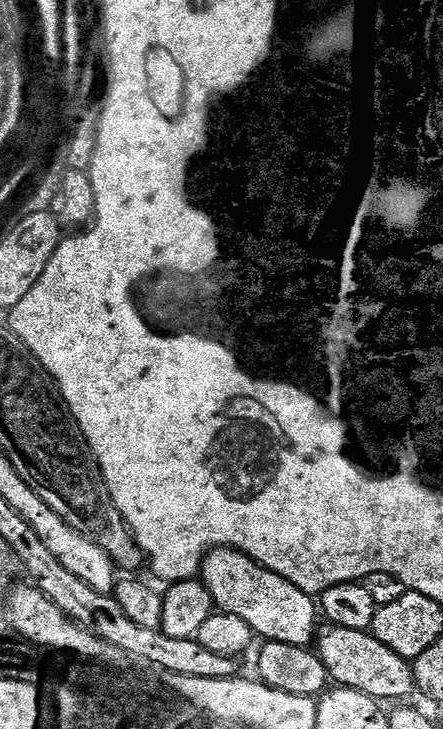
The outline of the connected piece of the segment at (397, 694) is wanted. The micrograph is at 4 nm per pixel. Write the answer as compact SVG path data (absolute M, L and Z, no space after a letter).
M328 626L325 629L325 632L323 629L318 636L318 644L320 640L318 655L326 666L328 679L333 685L352 688L379 702L407 701L404 699L414 692L412 666L409 661L394 654L390 646L382 646L382 642L378 642L378 638L374 638L371 631L359 632L335 626Z

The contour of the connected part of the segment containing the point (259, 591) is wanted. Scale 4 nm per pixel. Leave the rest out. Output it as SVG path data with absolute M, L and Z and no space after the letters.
M213 548L204 557L202 579L210 590L213 605L221 612L238 614L261 641L286 642L299 648L307 648L313 643L318 632L317 601L286 578L263 568L246 553L236 548Z

